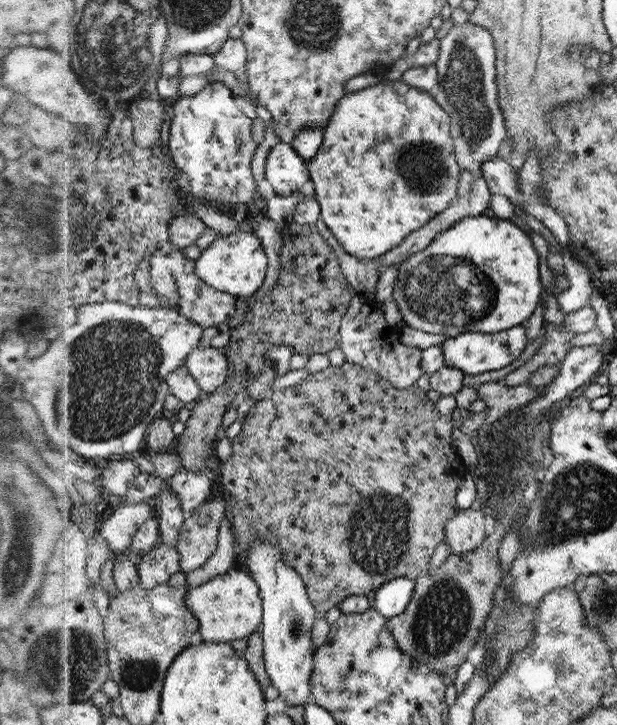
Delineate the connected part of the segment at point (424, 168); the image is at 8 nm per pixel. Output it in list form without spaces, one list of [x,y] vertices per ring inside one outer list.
[[[387,79],[368,88],[345,94],[336,103],[335,113],[326,125],[323,132],[323,142],[318,153],[308,161],[308,168],[311,170],[312,189],[309,191],[319,206],[319,218],[323,220],[330,232],[334,234],[338,243],[344,251],[356,259],[363,261],[365,258],[383,258],[392,248],[403,243],[410,232],[418,231],[424,224],[431,222],[442,210],[447,210],[448,204],[456,196],[458,183],[458,172],[462,172],[459,160],[454,152],[454,140],[451,136],[451,116],[436,101],[432,93],[422,89],[414,88],[410,84],[404,84],[401,80],[390,81]]]

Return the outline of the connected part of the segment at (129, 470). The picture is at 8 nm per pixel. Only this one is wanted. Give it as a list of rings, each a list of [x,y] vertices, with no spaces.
[[[134,456],[111,459],[111,462],[101,469],[96,485],[104,488],[105,493],[112,492],[114,495],[126,496],[129,494],[130,484],[140,473],[142,472],[134,462]]]

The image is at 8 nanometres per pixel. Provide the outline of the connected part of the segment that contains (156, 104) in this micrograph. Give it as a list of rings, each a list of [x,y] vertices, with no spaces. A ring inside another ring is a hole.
[[[142,97],[137,102],[128,104],[128,112],[134,120],[135,140],[143,148],[157,150],[161,146],[162,130],[166,119],[173,116],[171,111],[174,100],[152,100]]]

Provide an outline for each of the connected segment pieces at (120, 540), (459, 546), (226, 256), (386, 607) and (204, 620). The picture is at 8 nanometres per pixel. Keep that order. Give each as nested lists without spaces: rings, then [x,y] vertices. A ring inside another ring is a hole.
[[[146,501],[121,506],[113,518],[102,522],[101,532],[109,540],[109,546],[117,556],[134,553],[136,533],[142,529],[155,510]]]
[[[460,510],[446,526],[444,543],[450,545],[451,554],[466,553],[479,547],[486,536],[482,510]]]
[[[234,233],[219,237],[202,253],[197,260],[196,271],[204,281],[214,288],[233,295],[251,297],[266,282],[268,276],[268,254],[256,233]]]
[[[398,577],[384,583],[373,594],[373,610],[391,620],[393,617],[403,615],[410,606],[415,591],[415,580],[410,577]]]
[[[234,568],[202,586],[190,587],[187,595],[191,610],[200,618],[204,641],[228,643],[250,638],[264,627],[265,603],[262,588],[246,569]]]

